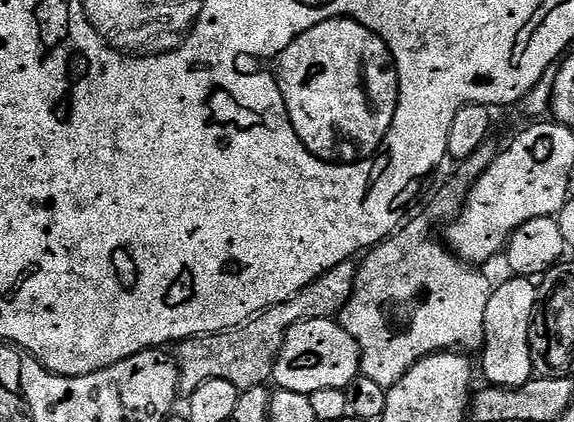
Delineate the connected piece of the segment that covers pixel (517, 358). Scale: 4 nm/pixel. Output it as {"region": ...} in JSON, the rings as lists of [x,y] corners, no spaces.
{"region":[[[509,277],[506,283],[497,283],[491,293],[491,301],[487,301],[487,309],[485,310],[485,346],[480,352],[481,367],[479,363],[479,371],[485,374],[484,382],[494,387],[525,387],[529,384],[529,380],[534,378],[535,368],[533,365],[533,346],[529,343],[529,337],[533,333],[533,316],[537,313],[539,306],[539,287],[532,278],[529,277]]]}

